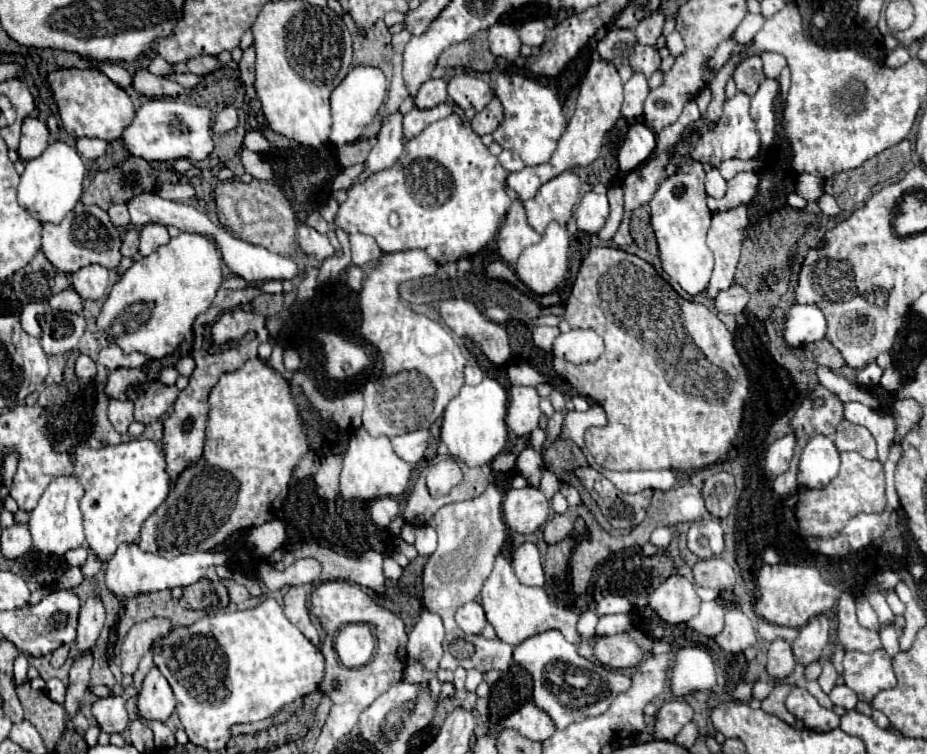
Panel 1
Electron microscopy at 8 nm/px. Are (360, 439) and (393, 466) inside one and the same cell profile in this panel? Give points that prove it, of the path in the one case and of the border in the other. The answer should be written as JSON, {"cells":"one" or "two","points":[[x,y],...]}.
{"cells":"one","points":[[372,461]]}

